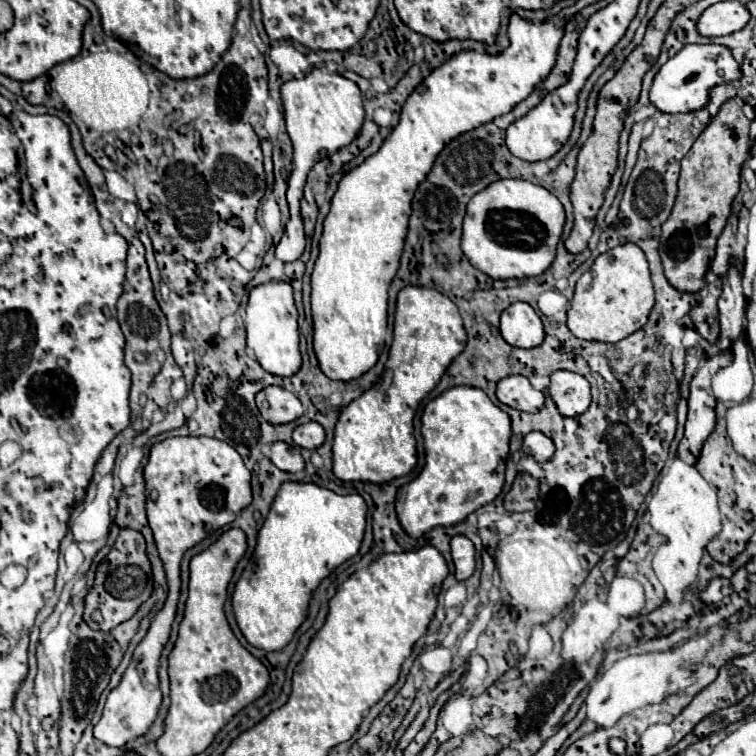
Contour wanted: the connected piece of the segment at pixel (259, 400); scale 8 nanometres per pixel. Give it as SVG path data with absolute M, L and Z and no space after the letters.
M264 387L256 395L256 405L262 413L262 417L272 423L272 425L282 425L282 423L292 423L298 417L304 415L304 407L298 401L298 397L284 387Z

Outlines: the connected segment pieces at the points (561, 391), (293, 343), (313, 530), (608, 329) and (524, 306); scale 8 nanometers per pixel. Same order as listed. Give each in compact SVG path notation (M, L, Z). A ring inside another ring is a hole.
M554 371L550 375L548 391L564 417L582 415L592 401L590 383L586 381L586 377L572 371Z
M254 287L246 305L246 333L248 347L254 351L256 361L272 375L292 377L302 367L300 337L298 337L298 311L294 307L292 287Z
M284 483L272 509L258 531L258 543L252 561L244 569L236 583L232 607L236 623L246 641L264 651L282 651L308 617L308 605L314 589L326 579L338 565L354 557L360 549L366 529L366 503L360 495L336 495L330 489L314 483Z
M618 245L602 253L590 271L576 283L572 307L568 311L568 329L588 341L616 343L638 331L654 307L654 287L648 261L638 245Z
M512 303L500 319L502 337L522 349L538 347L544 341L544 327L538 313L528 303Z

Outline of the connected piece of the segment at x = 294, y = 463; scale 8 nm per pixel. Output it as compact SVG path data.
M278 441L276 445L272 445L270 451L272 451L272 453L270 453L270 461L272 461L278 469L282 469L282 471L286 471L286 473L298 473L298 471L304 469L304 459L302 459L298 447Z

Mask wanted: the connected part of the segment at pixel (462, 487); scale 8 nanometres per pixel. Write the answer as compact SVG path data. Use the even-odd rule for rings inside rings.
M452 387L426 405L422 413L422 435L426 447L426 465L414 481L398 489L396 497L396 513L400 525L414 539L426 535L438 525L458 525L466 521L470 513L500 495L504 485L506 457L510 451L510 417L498 405L494 405L482 389Z

